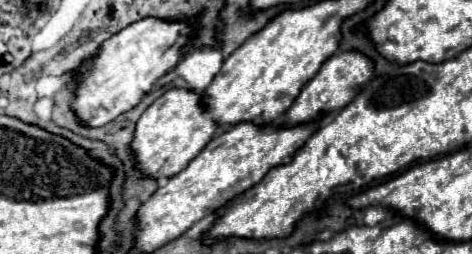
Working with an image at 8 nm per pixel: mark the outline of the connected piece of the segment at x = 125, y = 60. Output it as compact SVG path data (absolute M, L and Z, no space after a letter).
M143 18L105 40L95 56L87 58L79 68L81 72L69 104L77 120L87 128L99 128L137 106L151 86L177 66L179 48L191 38L193 30L195 28L185 22Z

